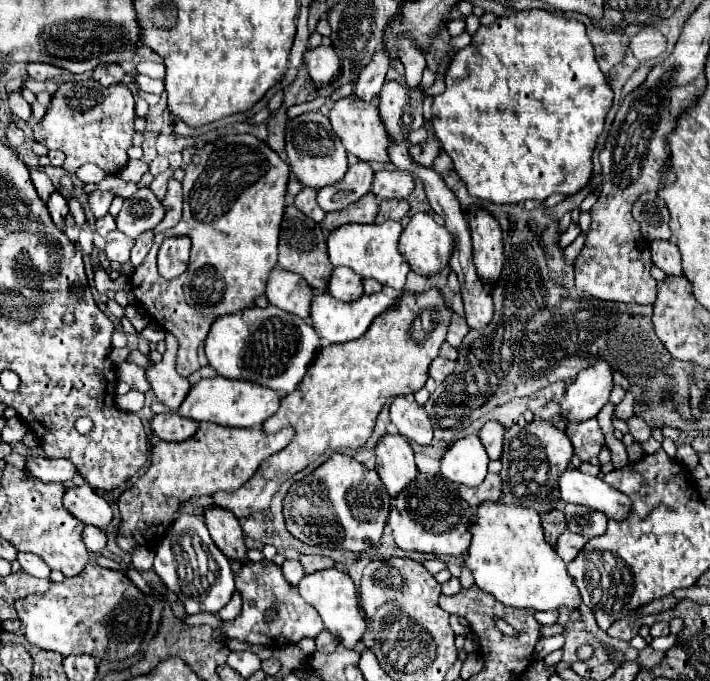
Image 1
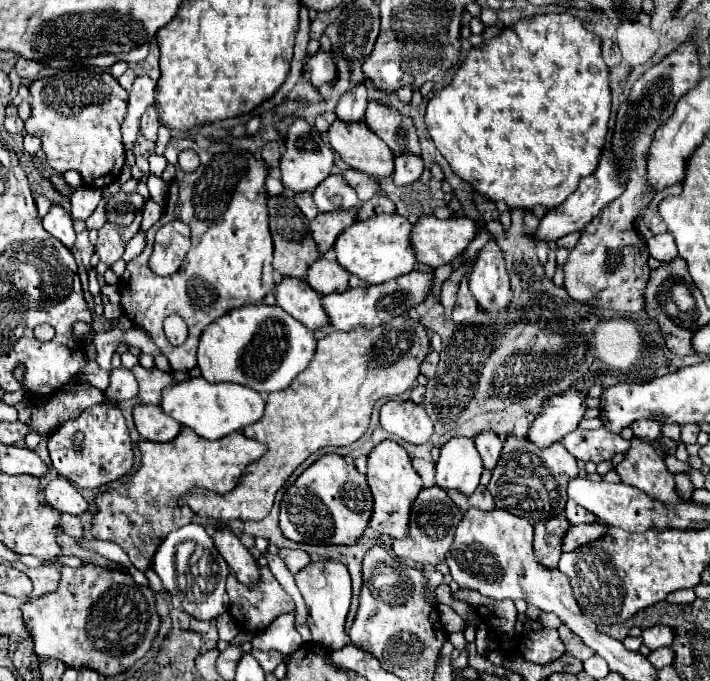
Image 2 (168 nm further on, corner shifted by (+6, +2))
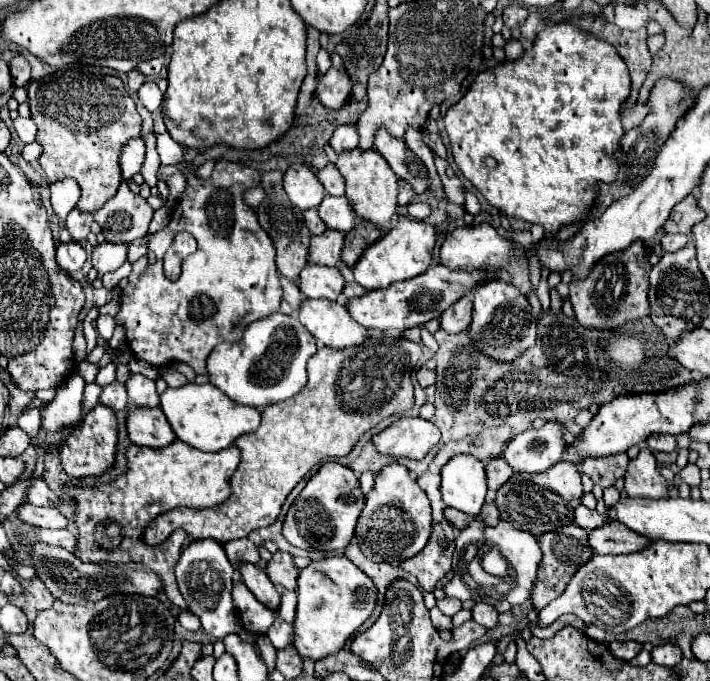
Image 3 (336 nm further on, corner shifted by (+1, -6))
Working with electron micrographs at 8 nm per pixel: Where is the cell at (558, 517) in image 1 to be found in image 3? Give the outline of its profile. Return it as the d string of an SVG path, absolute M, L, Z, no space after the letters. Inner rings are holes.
M569 524L569 526L563 526L561 530L557 532L547 532L539 538L539 546L543 550L543 560L541 560L541 566L539 566L539 574L537 574L537 580L533 584L533 594L531 594L531 602L533 602L533 608L535 610L541 610L545 608L551 600L555 600L557 596L561 596L569 584L569 580L573 578L573 574L577 572L579 566L583 566L585 562L591 560L591 556L595 554L587 542L587 530L583 530L581 526L577 524Z

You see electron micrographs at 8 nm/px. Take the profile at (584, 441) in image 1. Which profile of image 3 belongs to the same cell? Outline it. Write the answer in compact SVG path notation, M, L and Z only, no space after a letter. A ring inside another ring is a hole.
M615 454L613 458L589 458L589 462L583 462L579 470L585 472L601 488L609 488L625 476L627 464L627 454Z

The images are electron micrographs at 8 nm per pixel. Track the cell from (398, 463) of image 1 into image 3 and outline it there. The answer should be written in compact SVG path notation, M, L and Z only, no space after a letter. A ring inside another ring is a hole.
M391 464L374 478L374 487L366 495L365 506L355 526L355 536L363 554L373 562L397 562L421 552L431 536L431 504L427 494L409 476L401 464Z

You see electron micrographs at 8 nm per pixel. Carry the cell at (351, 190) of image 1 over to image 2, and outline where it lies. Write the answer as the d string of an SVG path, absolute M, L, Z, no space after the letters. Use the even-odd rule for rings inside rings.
M334 172L314 190L314 204L320 212L332 212L356 208L360 200L356 196L356 190L348 186L344 174Z

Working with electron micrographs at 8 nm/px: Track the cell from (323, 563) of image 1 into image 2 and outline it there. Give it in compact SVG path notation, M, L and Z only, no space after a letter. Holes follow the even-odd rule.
M280 550L280 558L286 562L292 574L298 574L304 566L308 566L312 560L304 550Z

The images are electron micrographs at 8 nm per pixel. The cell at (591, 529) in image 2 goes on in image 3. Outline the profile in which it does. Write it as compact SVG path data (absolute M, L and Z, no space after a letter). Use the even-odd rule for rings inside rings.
M607 522L589 534L589 544L595 554L631 554L651 544L643 534L635 534L621 522Z

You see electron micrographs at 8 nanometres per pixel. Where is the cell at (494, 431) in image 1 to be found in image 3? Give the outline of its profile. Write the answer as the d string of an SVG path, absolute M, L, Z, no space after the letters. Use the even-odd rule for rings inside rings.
M501 456L487 460L485 470L487 470L489 490L499 490L513 476L513 470L509 470L509 464Z

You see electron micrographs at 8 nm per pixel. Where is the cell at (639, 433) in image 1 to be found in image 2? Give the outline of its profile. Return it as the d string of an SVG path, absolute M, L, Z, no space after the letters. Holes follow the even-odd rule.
M636 420L630 428L632 428L634 436L648 440L648 442L654 442L660 436L660 422L656 422L656 420Z

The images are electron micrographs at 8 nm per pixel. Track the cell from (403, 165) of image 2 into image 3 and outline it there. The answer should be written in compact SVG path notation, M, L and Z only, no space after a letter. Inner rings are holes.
M399 182L399 206L409 206L413 198L413 188L407 182Z

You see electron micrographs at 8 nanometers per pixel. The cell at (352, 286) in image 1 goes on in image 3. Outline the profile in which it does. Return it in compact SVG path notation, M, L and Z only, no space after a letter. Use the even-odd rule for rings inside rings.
M305 266L299 278L299 290L305 298L327 298L337 300L343 292L345 280L337 268L327 266Z

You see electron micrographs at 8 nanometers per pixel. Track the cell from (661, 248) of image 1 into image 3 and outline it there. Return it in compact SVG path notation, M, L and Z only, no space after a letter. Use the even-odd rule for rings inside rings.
M665 234L661 238L661 246L663 246L663 252L677 252L681 250L685 244L687 244L687 236L685 234Z

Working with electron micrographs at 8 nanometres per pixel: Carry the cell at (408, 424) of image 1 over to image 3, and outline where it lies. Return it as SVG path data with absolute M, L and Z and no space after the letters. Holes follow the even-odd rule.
M399 418L371 438L379 454L421 460L439 442L441 434L433 422L423 418Z

